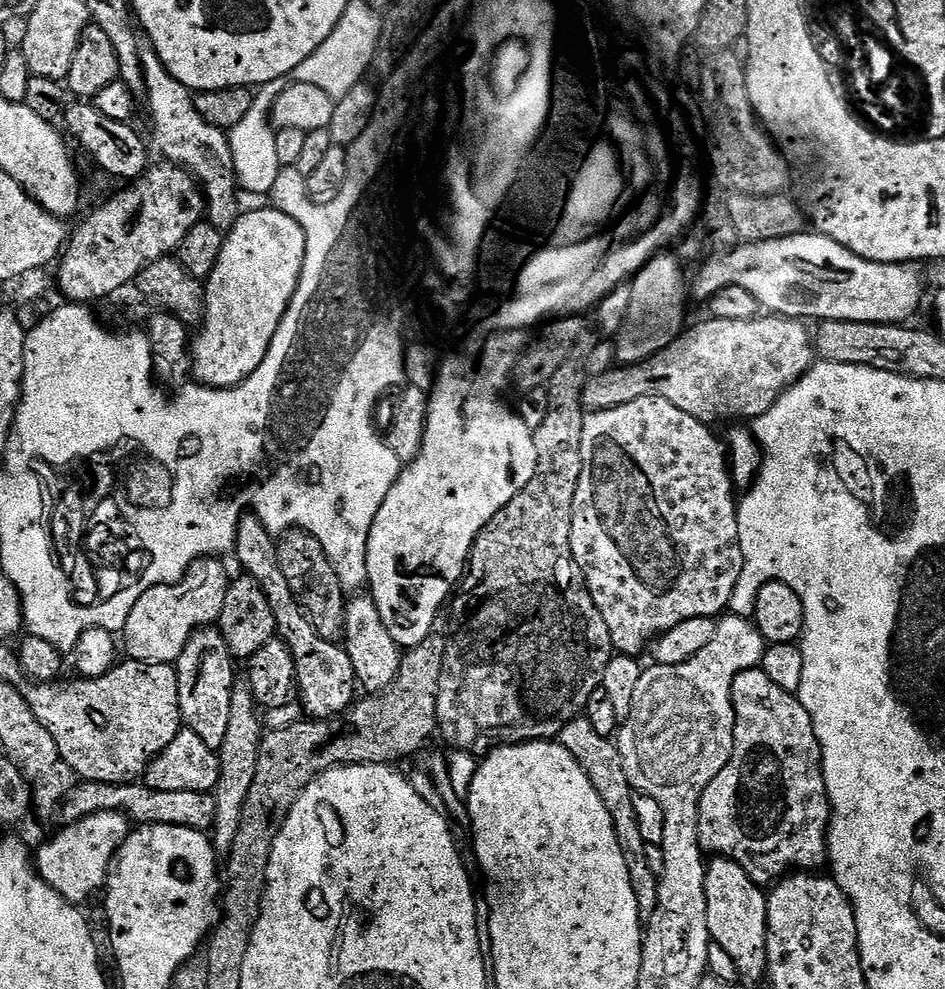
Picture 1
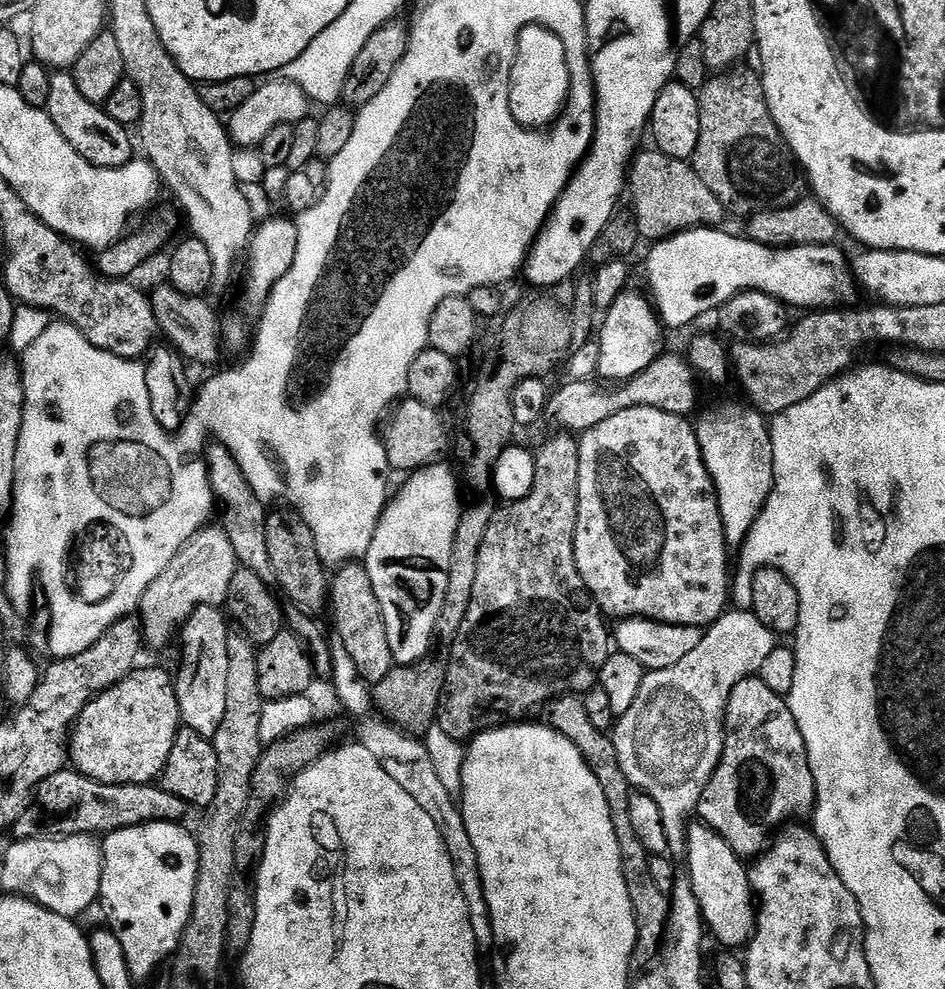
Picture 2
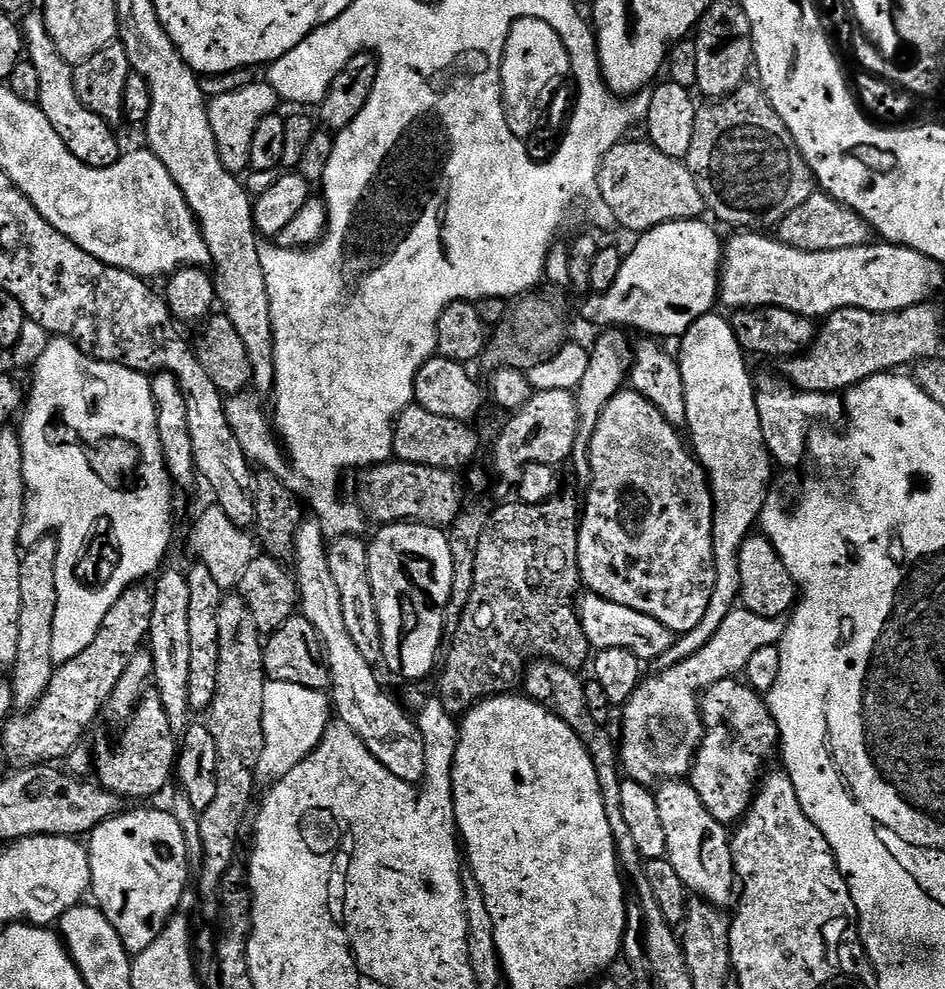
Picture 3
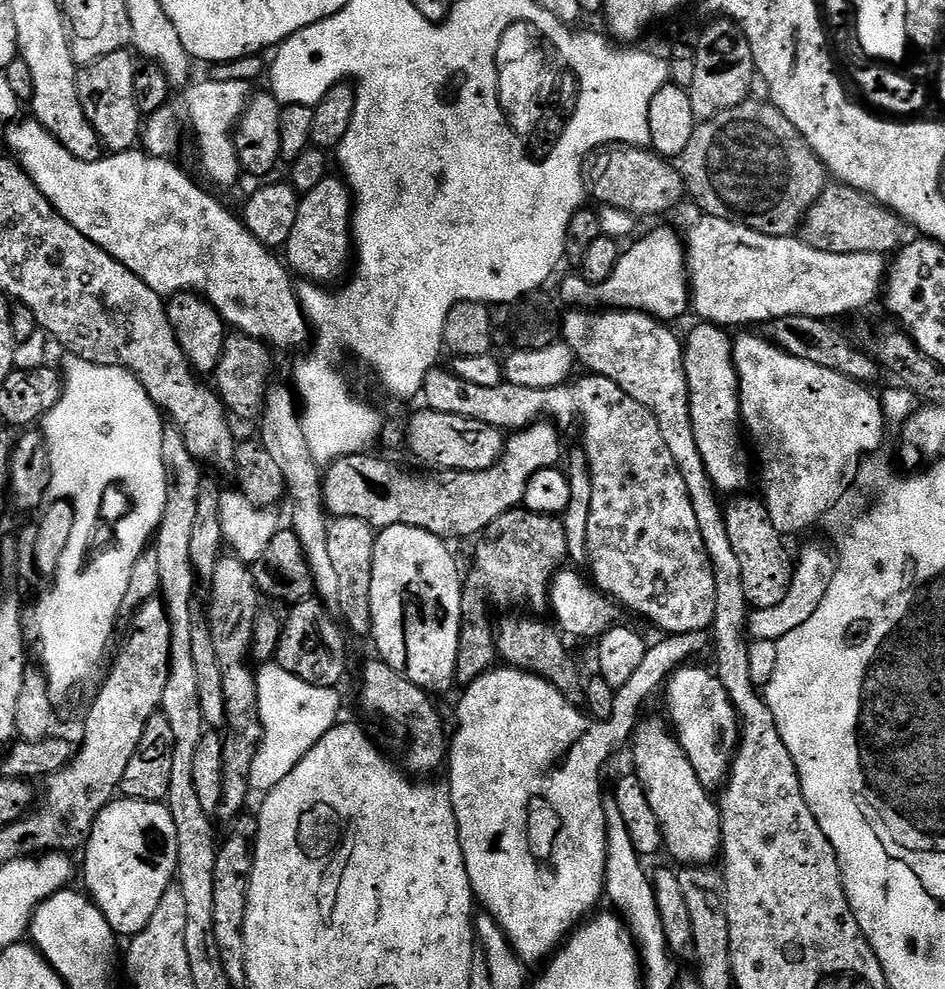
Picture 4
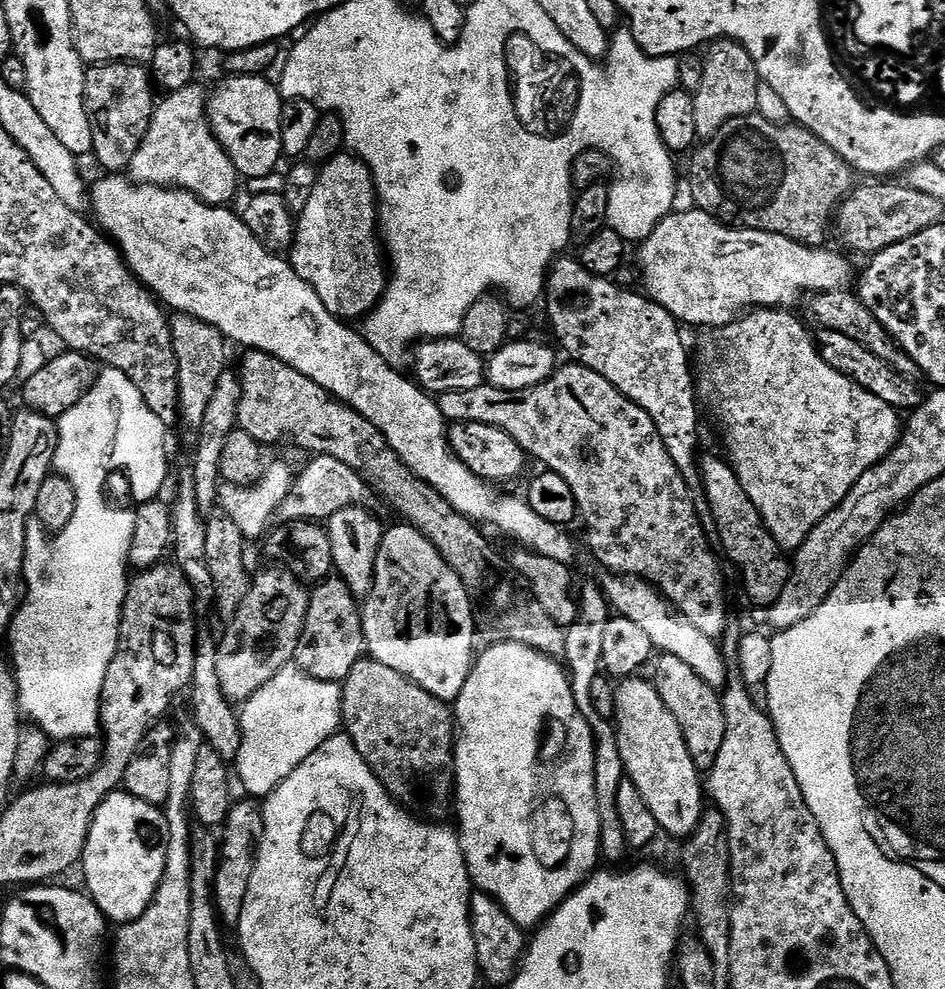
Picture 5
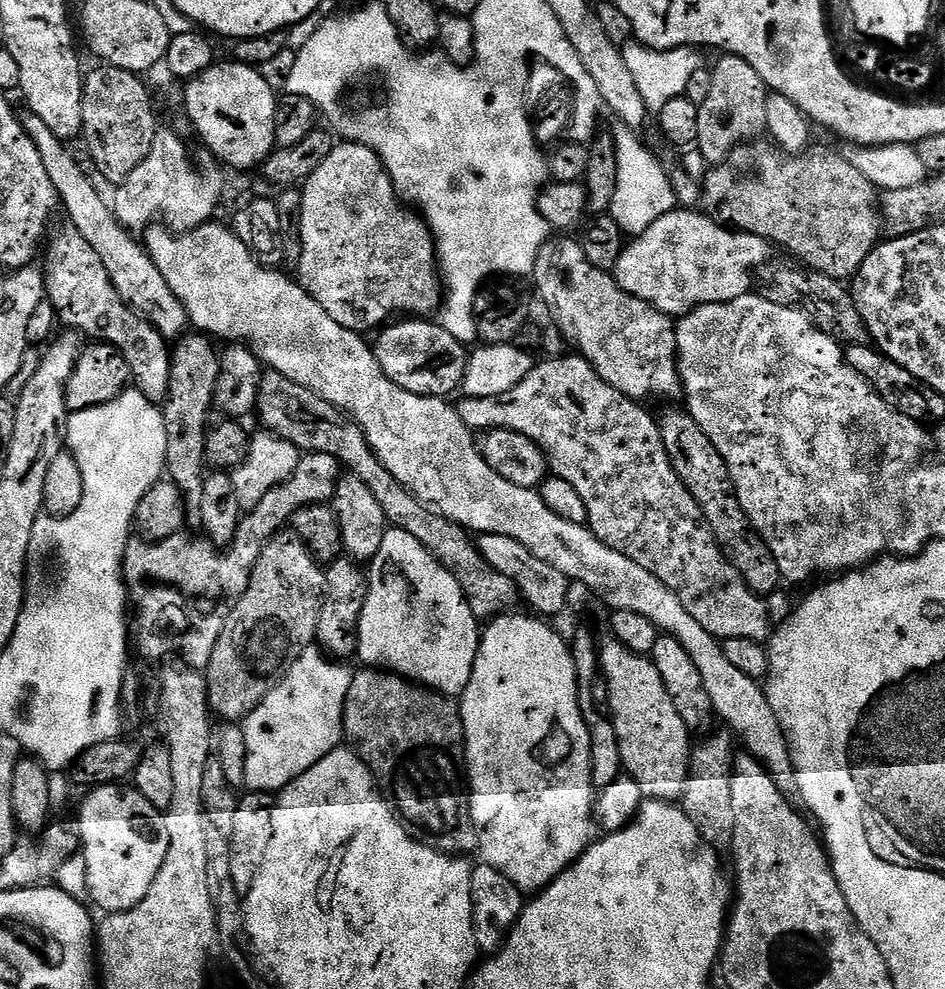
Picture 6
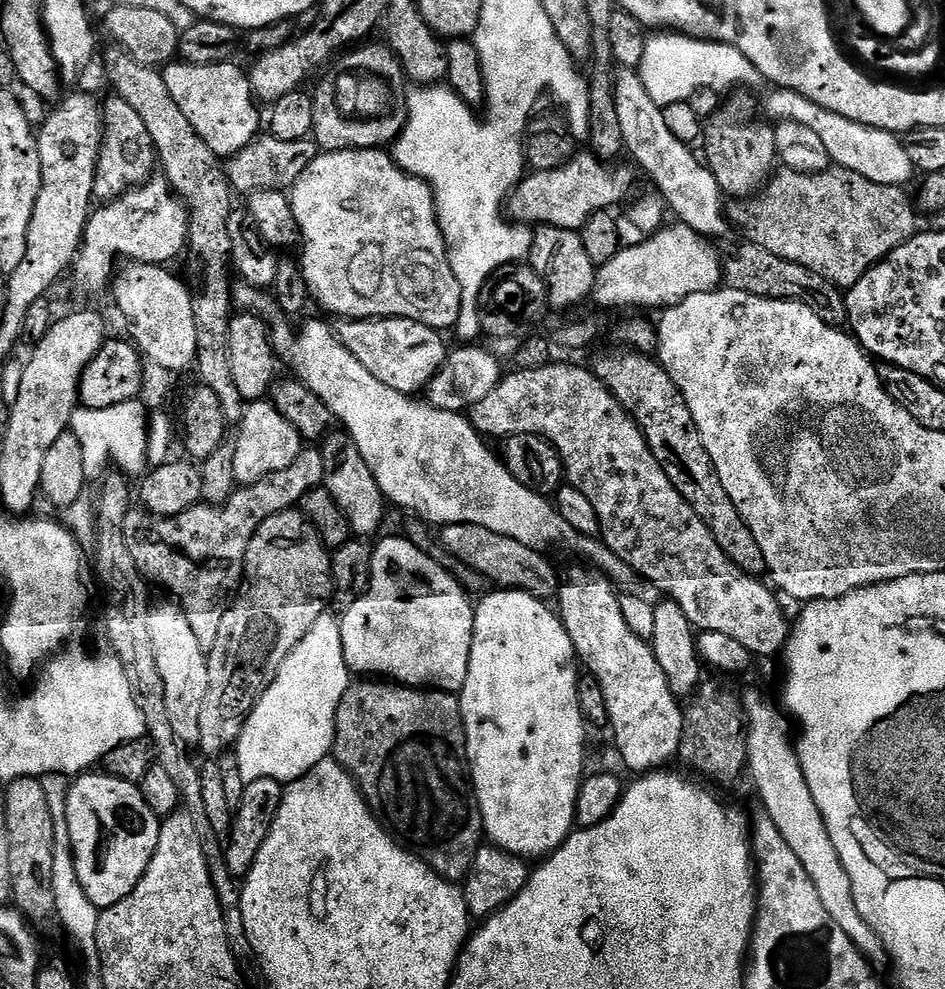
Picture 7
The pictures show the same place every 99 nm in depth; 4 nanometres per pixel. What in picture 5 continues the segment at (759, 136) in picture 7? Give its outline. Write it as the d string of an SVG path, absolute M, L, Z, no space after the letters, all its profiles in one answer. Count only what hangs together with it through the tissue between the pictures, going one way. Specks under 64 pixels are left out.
M721 38L707 45L703 53L704 69L699 92L692 97L694 118L698 122L698 137L712 136L726 122L750 116L758 106L757 93L761 82L750 54L736 40Z

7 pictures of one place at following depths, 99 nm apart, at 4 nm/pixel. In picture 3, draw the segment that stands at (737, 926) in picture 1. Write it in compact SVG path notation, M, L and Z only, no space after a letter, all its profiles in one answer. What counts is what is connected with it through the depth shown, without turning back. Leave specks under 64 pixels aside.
M683 779L661 783L655 793L658 814L662 814L662 822L666 826L666 859L672 863L674 870L678 870L678 878L682 878L689 893L699 899L709 900L717 908L731 909L738 896L738 881L732 861L729 829L713 818L691 783Z

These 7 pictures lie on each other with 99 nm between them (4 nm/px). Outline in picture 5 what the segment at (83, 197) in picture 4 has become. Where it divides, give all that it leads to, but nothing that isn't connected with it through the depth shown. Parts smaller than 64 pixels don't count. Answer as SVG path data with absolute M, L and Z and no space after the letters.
M104 174L101 177L101 180L93 188L91 185L90 188L90 212L92 208L93 214L96 215L96 218L94 217L95 223L107 233L111 242L119 249L120 255L124 257L124 263L128 265L128 271L160 301L165 309L171 310L173 308L171 310L173 313L193 316L210 326L214 326L223 334L225 341L231 342L233 345L235 345L234 343L241 344L241 349L265 352L282 362L286 362L286 366L294 366L294 370L298 370L298 374L306 374L306 378L310 378L310 382L318 382L318 386L322 386L322 390L331 392L333 397L339 400L340 403L346 404L358 414L362 414L362 418L374 422L374 426L378 426L378 430L386 438L386 442L390 442L390 446L396 451L398 458L402 458L402 462L406 462L406 466L410 466L410 470L414 470L414 474L418 474L418 478L422 478L430 486L434 486L434 490L438 490L438 494L442 494L442 498L446 498L446 502L450 502L450 506L454 506L454 510L464 515L467 520L479 522L481 525L493 524L498 531L505 532L512 540L517 540L520 543L517 545L523 546L529 552L535 552L537 556L552 558L554 562L567 565L573 563L572 559L576 556L576 544L564 533L567 531L561 525L546 522L546 518L538 518L538 514L534 514L534 510L528 504L527 499L520 497L519 500L516 496L500 496L496 499L495 494L492 492L493 485L489 481L475 476L452 453L451 448L447 445L446 421L439 403L429 393L425 392L416 383L415 379L409 378L407 375L404 377L398 369L391 368L388 365L391 363L385 357L379 356L374 350L374 346L370 346L357 329L356 332L352 329L355 327L349 326L345 321L332 316L326 300L320 297L323 295L318 289L307 279L303 280L305 277L292 269L291 263L283 255L269 252L266 246L262 246L262 242L258 242L258 238L254 238L254 234L250 234L250 226L246 226L237 213L235 216L231 212L233 210L231 207L207 204L206 201L198 199L198 197L189 192L182 191L181 188L159 188L156 184L138 184L124 174Z

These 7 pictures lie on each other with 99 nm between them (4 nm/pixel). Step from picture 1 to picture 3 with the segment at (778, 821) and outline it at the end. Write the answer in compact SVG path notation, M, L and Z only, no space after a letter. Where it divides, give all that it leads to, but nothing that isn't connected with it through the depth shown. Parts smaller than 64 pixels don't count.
M736 678L708 688L702 697L702 715L704 741L692 766L690 783L713 818L719 824L732 826L743 820L751 808L765 775L764 763L781 743L780 730L767 699Z

